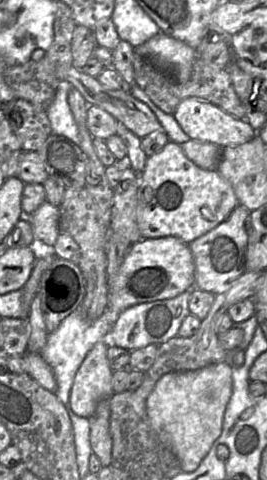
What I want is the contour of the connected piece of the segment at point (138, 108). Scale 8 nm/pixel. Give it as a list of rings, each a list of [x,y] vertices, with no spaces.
[[[59,65],[56,71],[56,77],[70,82],[83,96],[88,105],[95,105],[111,114],[118,122],[121,122],[126,128],[143,138],[153,132],[162,131],[163,127],[157,119],[154,112],[142,101],[132,96],[129,91],[112,90],[102,85],[97,77],[90,76],[77,69],[73,65]]]

